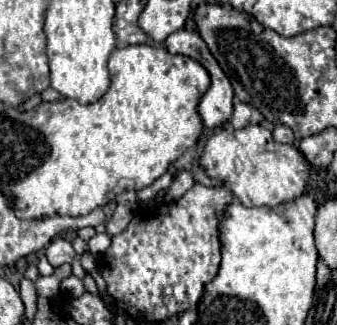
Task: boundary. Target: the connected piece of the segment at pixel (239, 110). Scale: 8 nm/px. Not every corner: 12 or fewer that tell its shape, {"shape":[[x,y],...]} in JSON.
{"shape":[[233,101],[231,125],[243,129],[261,123],[253,105]]}

